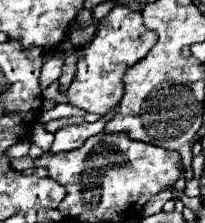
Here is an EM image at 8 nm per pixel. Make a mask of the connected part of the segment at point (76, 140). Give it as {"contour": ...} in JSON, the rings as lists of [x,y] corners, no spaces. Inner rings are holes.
{"contour":[[[104,115],[102,119],[98,119],[96,123],[80,123],[80,125],[70,125],[70,127],[62,127],[60,131],[56,131],[56,139],[54,139],[54,145],[52,145],[52,153],[64,153],[64,147],[66,151],[72,151],[72,149],[78,149],[84,145],[84,141],[92,135],[98,135],[106,121],[110,119],[110,115]]]}

